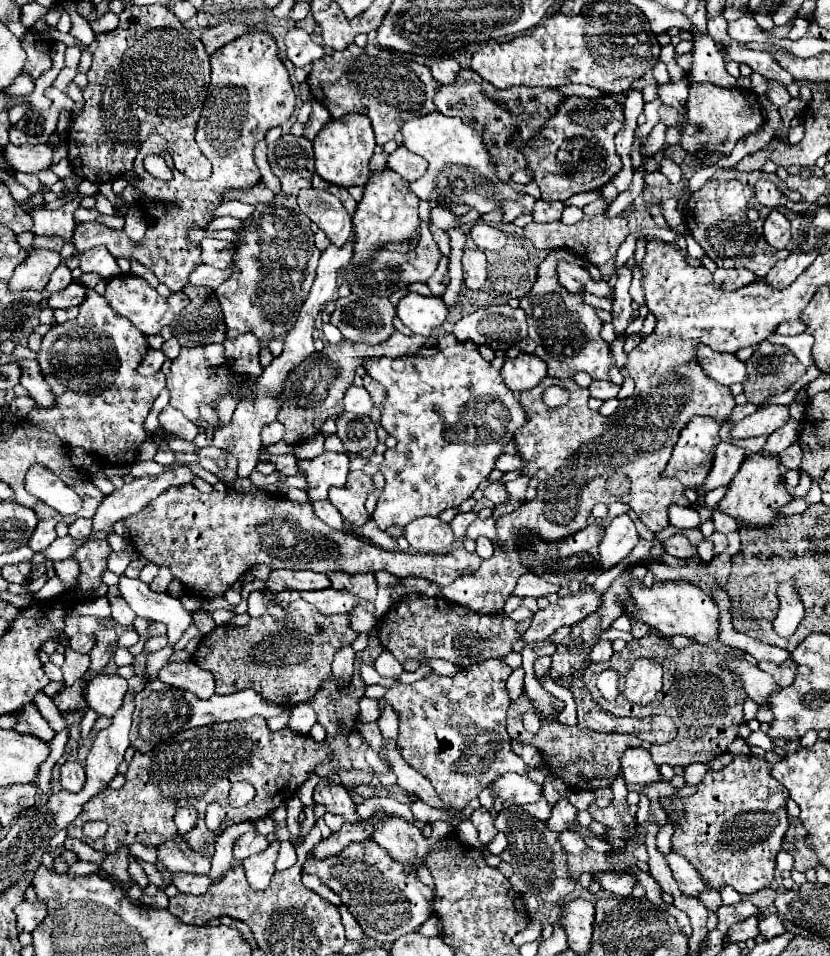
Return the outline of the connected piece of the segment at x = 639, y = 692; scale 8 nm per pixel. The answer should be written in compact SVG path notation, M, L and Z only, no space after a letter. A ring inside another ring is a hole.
M636 659L624 677L622 695L636 705L648 705L660 689L662 689L662 667L658 665L658 661Z

